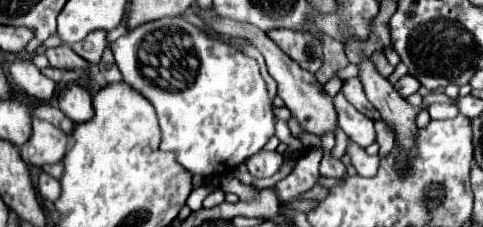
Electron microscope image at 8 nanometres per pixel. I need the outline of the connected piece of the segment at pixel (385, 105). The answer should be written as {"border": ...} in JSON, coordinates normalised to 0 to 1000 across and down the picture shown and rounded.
{"border":[[[749,238],[749,264],[741,273],[745,300],[745,361],[754,379],[754,405],[762,423],[762,441],[774,458],[774,476],[787,493],[791,529],[803,529],[803,546],[812,546],[816,581],[820,581],[820,617],[832,634],[836,661],[853,652],[853,599],[861,581],[861,546],[857,520],[870,485],[882,485],[890,467],[890,449],[940,449],[932,432],[923,432],[919,414],[886,414],[878,432],[878,458],[870,476],[857,476],[849,458],[841,458],[841,441],[816,396],[816,379],[807,370],[803,344],[795,344],[774,273]]]}

